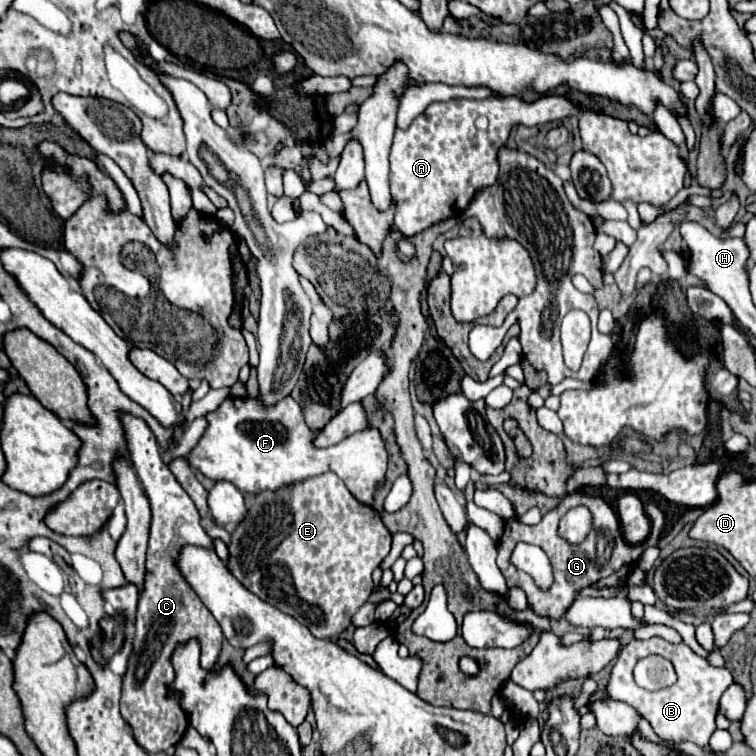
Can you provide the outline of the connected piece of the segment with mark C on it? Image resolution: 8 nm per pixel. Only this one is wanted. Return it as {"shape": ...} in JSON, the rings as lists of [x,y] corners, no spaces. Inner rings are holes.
{"shape":[[[121,416],[127,444],[131,452],[131,462],[135,466],[137,476],[143,482],[145,494],[151,506],[151,534],[147,548],[147,576],[145,590],[139,596],[137,608],[137,636],[133,646],[133,658],[129,660],[129,668],[123,676],[123,694],[121,694],[121,716],[133,728],[133,736],[141,748],[155,754],[167,750],[177,744],[187,726],[187,714],[179,704],[179,694],[169,696],[169,686],[175,680],[175,672],[171,666],[173,650],[183,642],[201,636],[201,668],[211,670],[219,658],[223,632],[193,588],[187,584],[183,574],[179,572],[177,558],[183,546],[193,544],[201,548],[213,548],[213,538],[203,530],[199,512],[187,492],[171,474],[169,466],[163,464],[161,448],[149,430],[149,426],[135,416]]]}

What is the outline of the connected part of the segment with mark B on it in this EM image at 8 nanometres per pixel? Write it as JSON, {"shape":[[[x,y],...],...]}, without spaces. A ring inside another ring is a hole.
{"shape":[[[649,638],[649,640],[631,640],[619,654],[617,664],[613,666],[611,678],[607,682],[609,696],[617,702],[625,702],[633,708],[639,710],[639,714],[653,726],[655,734],[661,736],[663,740],[673,740],[673,742],[693,742],[701,748],[709,744],[711,734],[715,732],[715,716],[719,710],[719,698],[721,694],[733,684],[733,676],[727,668],[713,668],[707,664],[705,658],[697,656],[687,644],[669,644],[663,638]],[[649,654],[659,654],[667,658],[675,672],[677,672],[677,682],[669,688],[661,688],[657,692],[639,688],[633,680],[633,668],[635,664],[649,656]]]}

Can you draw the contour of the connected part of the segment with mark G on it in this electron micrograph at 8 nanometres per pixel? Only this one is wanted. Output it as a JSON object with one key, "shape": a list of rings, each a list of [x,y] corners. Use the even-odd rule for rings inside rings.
{"shape":[[[567,494],[567,496],[563,496],[563,498],[559,500],[559,504],[557,504],[553,510],[549,510],[549,512],[543,516],[543,520],[541,520],[539,524],[535,524],[535,526],[525,526],[525,524],[519,522],[517,518],[513,518],[513,520],[509,520],[509,522],[505,524],[505,532],[503,532],[503,536],[499,538],[499,542],[497,542],[497,566],[499,566],[499,570],[503,572],[509,588],[519,586],[519,588],[525,592],[525,596],[527,596],[527,606],[529,606],[537,616],[547,616],[549,620],[561,620],[561,618],[565,616],[567,608],[573,604],[573,600],[577,598],[577,594],[579,594],[583,588],[599,582],[601,578],[611,576],[611,574],[617,572],[623,564],[635,564],[649,546],[657,546],[657,544],[659,544],[659,534],[649,534],[649,538],[647,538],[645,542],[637,544],[637,546],[627,544],[627,542],[623,540],[623,536],[621,536],[619,526],[617,526],[613,506],[609,506],[603,498],[595,498],[595,496],[571,496],[571,494]],[[579,504],[587,506],[587,508],[593,512],[593,530],[591,530],[591,534],[587,536],[587,540],[585,540],[583,544],[571,546],[571,544],[567,544],[565,540],[561,540],[561,538],[557,536],[557,524],[559,524],[559,518],[561,518],[569,508],[579,506]],[[517,542],[537,544],[539,548],[543,548],[543,550],[547,552],[547,556],[549,556],[549,560],[551,560],[551,566],[553,566],[553,574],[555,574],[555,584],[551,586],[551,590],[541,592],[525,572],[517,570],[517,568],[509,562],[511,552],[513,552],[513,548],[515,548]]]}

